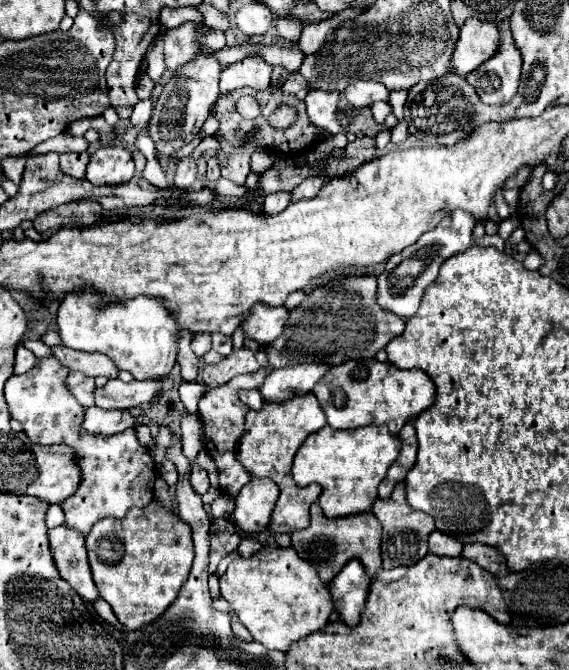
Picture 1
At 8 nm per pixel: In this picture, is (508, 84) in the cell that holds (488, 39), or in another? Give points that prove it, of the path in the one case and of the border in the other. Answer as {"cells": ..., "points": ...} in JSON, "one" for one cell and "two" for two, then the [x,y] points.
{"cells":"two","points":[[466,77],[472,70],[479,68],[480,64],[485,64],[486,60],[492,59],[492,56],[496,55],[500,43],[497,23]]}

